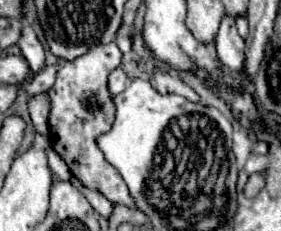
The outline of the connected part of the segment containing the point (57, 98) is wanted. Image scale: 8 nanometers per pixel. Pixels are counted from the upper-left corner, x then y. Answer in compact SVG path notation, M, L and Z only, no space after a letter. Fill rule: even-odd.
M110 44L92 46L86 54L80 58L66 62L58 74L56 82L50 88L50 140L52 148L58 152L58 156L68 164L74 178L82 182L82 186L90 190L98 190L104 194L112 204L124 204L128 208L136 208L132 194L128 192L128 186L116 172L112 164L106 162L102 150L96 144L96 138L106 134L112 128L114 122L114 96L108 90L108 74L120 66L122 52L120 48Z

